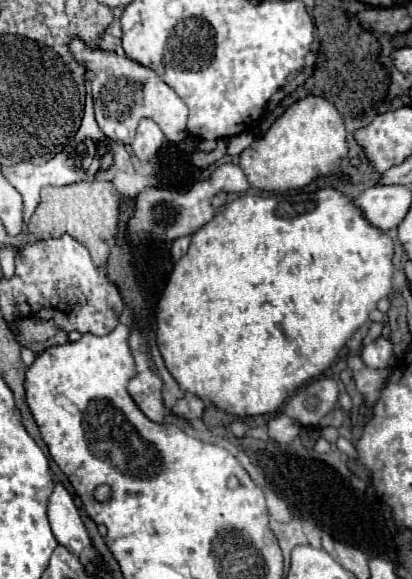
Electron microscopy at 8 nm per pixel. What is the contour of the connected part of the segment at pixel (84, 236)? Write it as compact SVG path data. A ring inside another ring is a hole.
M93 180L93 182L75 182L69 186L45 186L41 190L41 202L31 216L29 232L37 238L51 238L61 234L71 234L75 240L85 244L95 260L95 266L105 266L109 248L115 244L117 218L119 218L121 194L111 182Z

